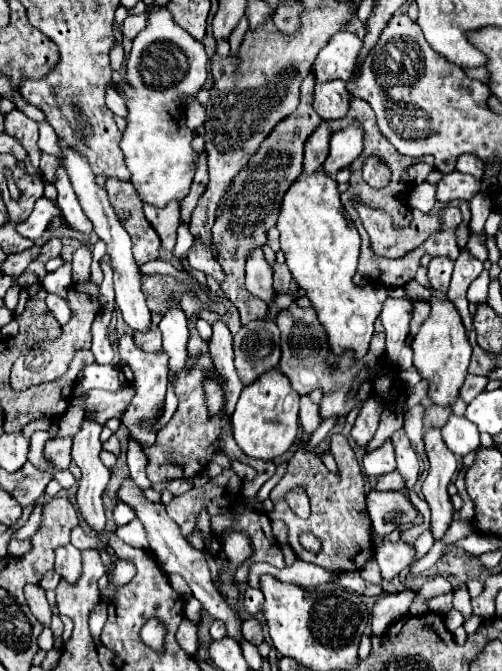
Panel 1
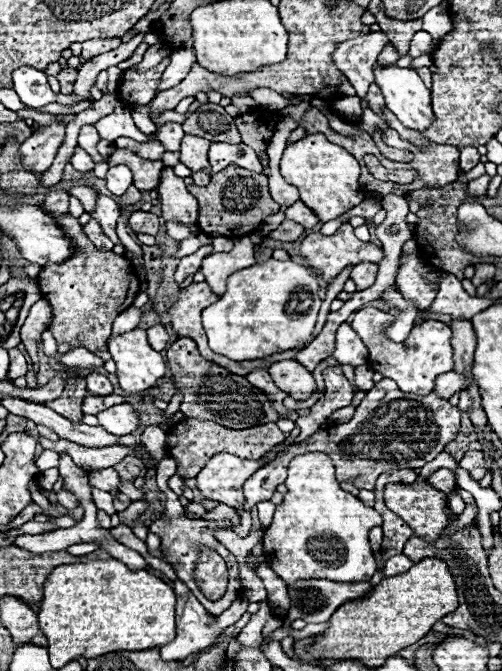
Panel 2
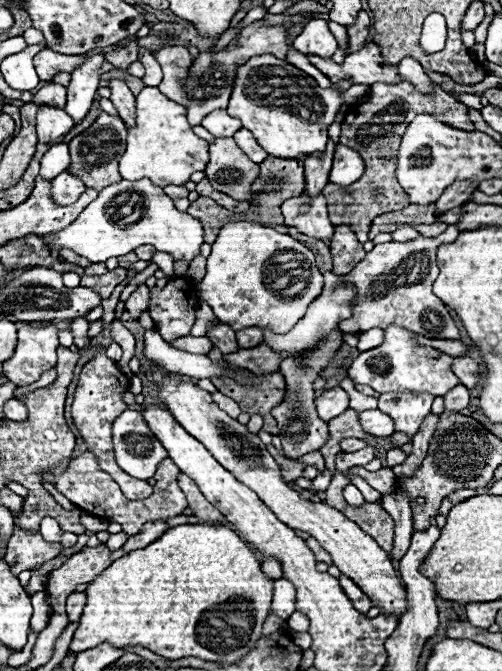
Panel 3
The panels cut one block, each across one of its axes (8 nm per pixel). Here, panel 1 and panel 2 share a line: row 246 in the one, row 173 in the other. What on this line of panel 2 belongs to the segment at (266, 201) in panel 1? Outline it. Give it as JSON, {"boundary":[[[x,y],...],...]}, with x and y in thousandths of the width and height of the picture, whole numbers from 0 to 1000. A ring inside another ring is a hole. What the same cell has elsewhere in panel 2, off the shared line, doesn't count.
{"boundary":[[[458,244],[446,256],[422,262],[414,277],[378,274],[375,283],[398,301],[398,325],[394,337],[414,352],[454,352],[478,355],[522,337],[522,331],[558,313],[558,307],[538,295],[534,265],[526,259],[506,259],[486,250],[470,250]]]}

